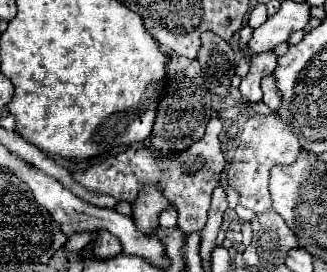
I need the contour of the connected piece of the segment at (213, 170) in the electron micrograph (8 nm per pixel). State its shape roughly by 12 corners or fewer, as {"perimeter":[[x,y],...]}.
{"perimeter":[[213,118],[205,136],[163,164],[127,148],[73,178],[135,202],[157,182],[185,234],[207,222],[225,170]]}

